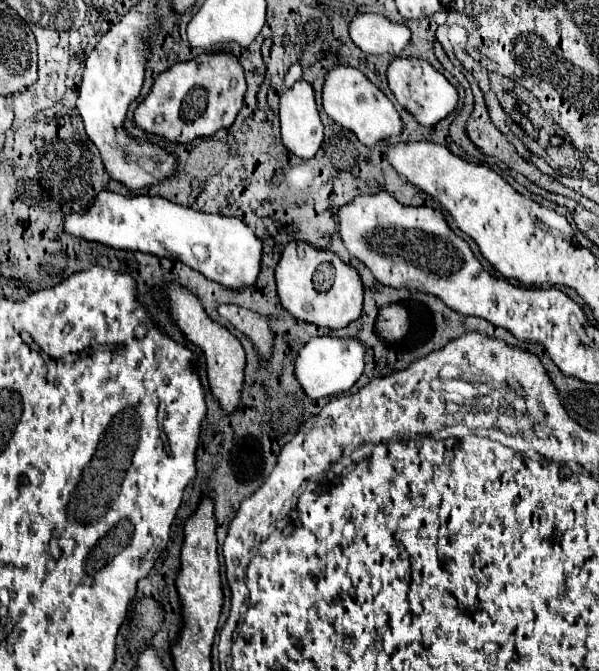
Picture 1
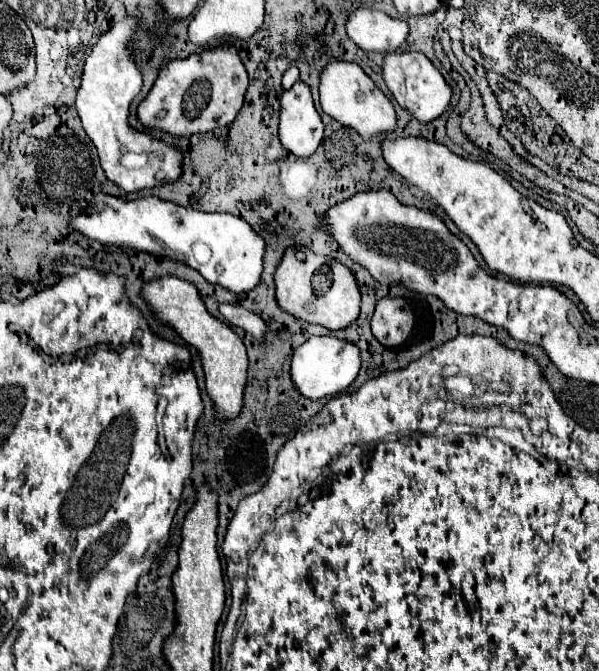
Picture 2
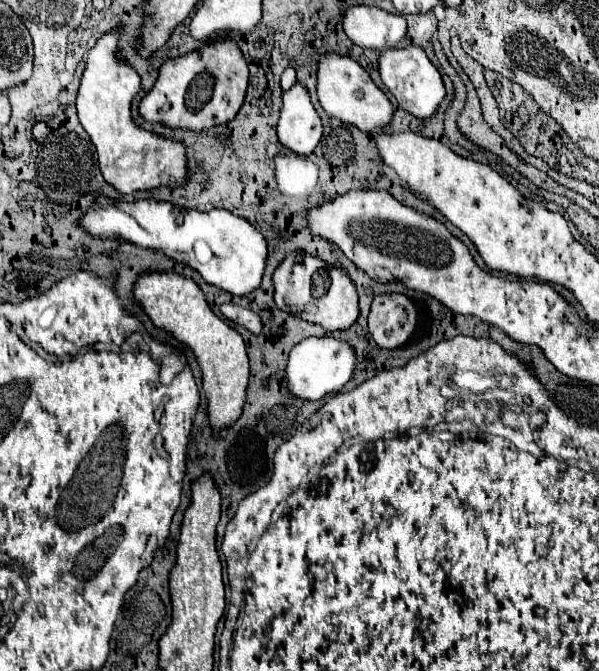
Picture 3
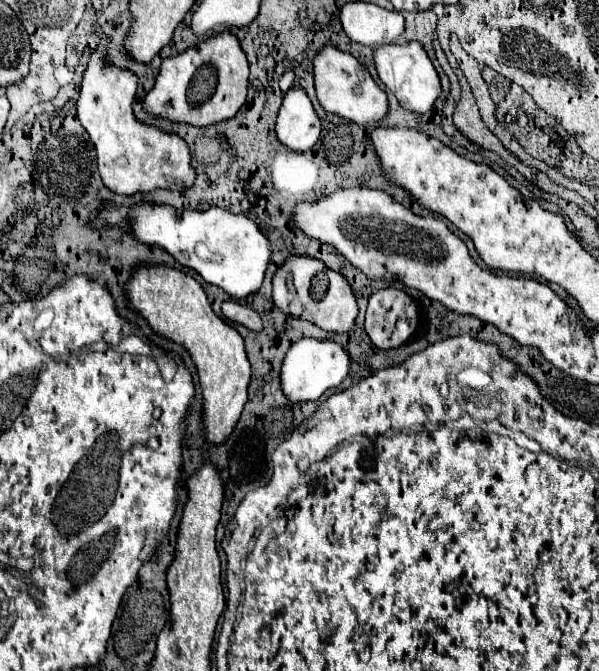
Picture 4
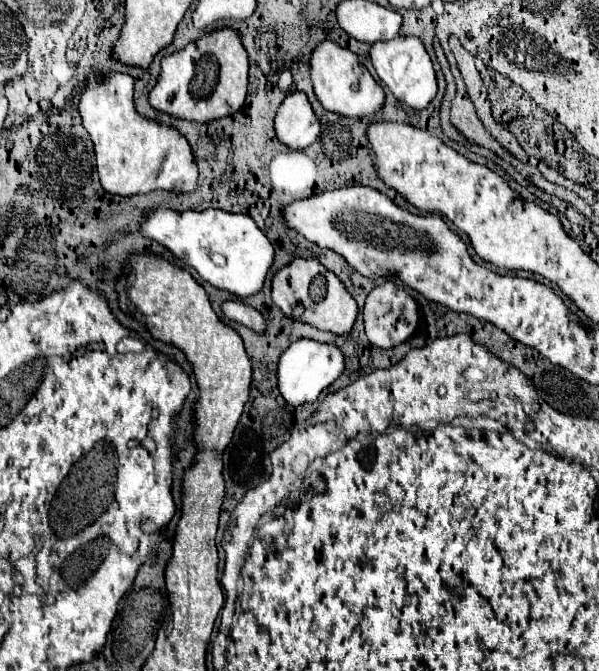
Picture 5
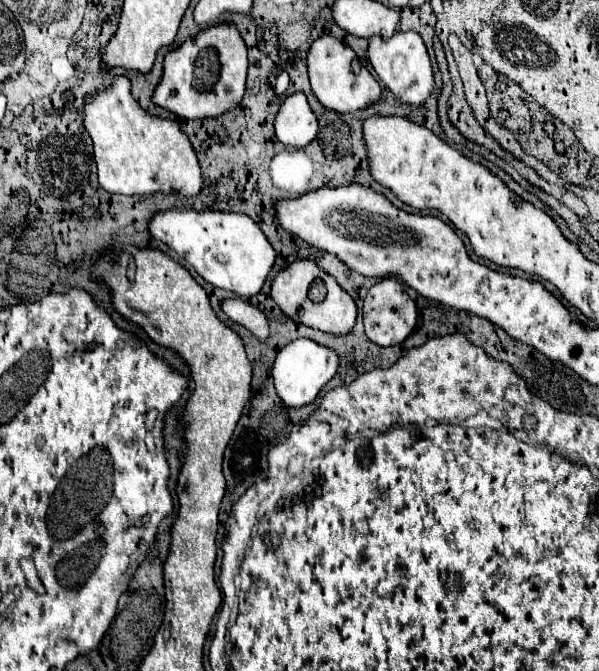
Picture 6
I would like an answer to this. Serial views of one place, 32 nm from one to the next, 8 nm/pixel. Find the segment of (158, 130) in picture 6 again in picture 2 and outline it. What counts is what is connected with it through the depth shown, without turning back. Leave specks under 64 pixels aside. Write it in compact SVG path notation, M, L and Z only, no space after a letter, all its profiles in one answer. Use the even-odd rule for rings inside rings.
M126 16L100 36L84 64L84 76L76 98L76 108L82 126L98 148L100 164L114 184L126 192L154 188L164 182L174 182L182 172L182 154L168 144L150 138L148 134L132 134L128 128L128 108L142 88L142 72L132 48L134 32L140 28L138 16Z

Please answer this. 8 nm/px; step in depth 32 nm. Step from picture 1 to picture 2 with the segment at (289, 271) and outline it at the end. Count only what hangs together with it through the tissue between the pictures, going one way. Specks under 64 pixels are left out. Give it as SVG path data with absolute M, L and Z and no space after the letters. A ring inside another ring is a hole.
M290 246L284 252L284 258L276 268L274 280L276 280L276 298L278 298L280 308L286 310L286 312L292 312L292 316L296 316L296 318L300 318L304 322L320 324L320 326L324 326L328 330L340 330L340 328L346 328L350 322L354 322L358 318L358 314L360 314L360 300L362 300L360 284L356 282L354 272L336 258L318 256L318 254L314 254L312 250L308 250L304 246L294 246L294 248ZM322 264L332 266L334 284L328 290L328 294L316 296L314 290L312 290L310 278L316 272L316 268L322 266Z

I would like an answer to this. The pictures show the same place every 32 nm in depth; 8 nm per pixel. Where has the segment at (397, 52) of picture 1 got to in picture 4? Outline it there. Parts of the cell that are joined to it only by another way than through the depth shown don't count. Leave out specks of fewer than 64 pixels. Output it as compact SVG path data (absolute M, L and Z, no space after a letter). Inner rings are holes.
M350 2L340 10L346 36L362 46L394 44L404 34L404 16L368 2Z

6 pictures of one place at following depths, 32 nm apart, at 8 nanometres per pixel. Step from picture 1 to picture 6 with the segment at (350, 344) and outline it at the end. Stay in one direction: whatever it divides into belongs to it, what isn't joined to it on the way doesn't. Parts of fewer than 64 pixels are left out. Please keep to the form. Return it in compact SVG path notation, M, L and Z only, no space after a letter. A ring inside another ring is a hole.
M298 338L290 342L282 352L278 352L272 366L272 376L276 392L282 398L282 402L290 408L300 408L304 404L312 404L318 392L338 374L338 370L340 370L340 356L334 348L322 346L308 338Z

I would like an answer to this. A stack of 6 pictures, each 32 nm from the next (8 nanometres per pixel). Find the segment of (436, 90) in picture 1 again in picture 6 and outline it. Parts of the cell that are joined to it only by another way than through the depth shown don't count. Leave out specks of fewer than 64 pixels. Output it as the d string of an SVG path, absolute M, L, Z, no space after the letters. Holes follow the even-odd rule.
M398 32L396 36L392 36L388 40L372 38L368 44L370 44L368 46L370 64L374 66L380 80L390 88L390 92L398 100L402 100L410 106L422 108L434 92L432 62L430 62L430 56L426 52L426 46L424 46L422 38L416 32Z

